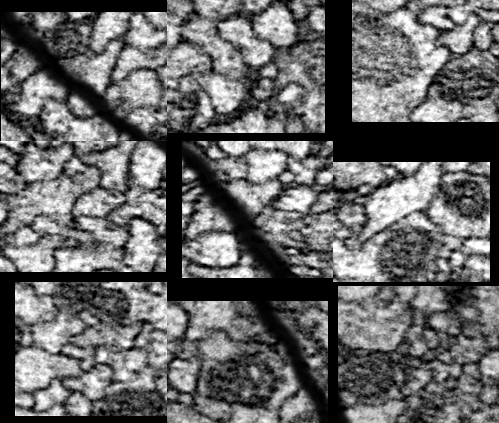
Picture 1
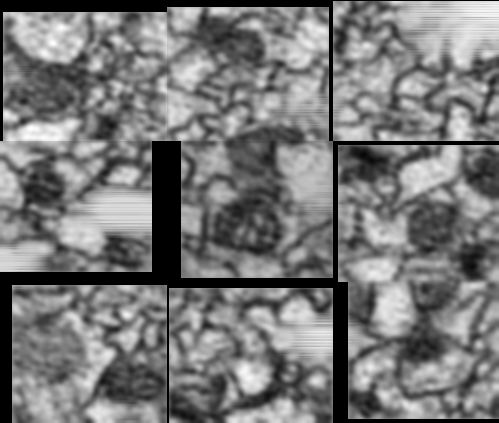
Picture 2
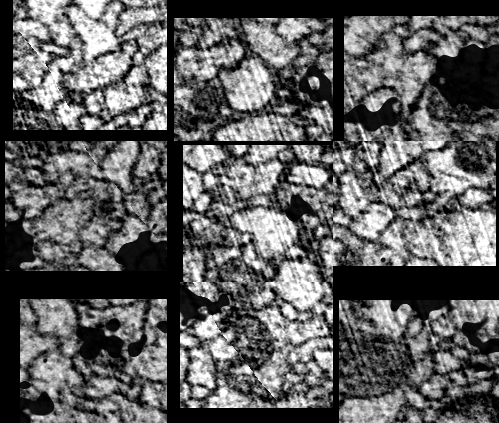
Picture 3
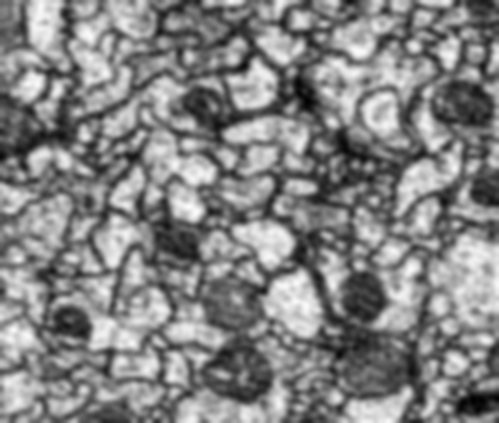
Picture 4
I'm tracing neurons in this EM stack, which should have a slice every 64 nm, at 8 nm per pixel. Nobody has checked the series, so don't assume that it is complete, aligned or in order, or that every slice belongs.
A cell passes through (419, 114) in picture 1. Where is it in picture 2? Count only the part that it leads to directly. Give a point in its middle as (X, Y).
(105, 412)

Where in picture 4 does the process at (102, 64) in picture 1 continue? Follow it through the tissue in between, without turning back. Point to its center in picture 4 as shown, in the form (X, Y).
(93, 66)

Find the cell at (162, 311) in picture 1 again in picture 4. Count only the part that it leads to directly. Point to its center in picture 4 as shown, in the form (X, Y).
(73, 319)

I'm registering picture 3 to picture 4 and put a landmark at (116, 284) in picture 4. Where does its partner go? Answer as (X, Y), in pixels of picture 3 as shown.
(147, 316)

